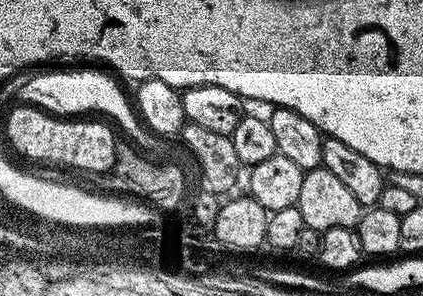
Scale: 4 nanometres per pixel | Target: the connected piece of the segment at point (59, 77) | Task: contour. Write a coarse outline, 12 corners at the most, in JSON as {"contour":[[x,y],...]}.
{"contour":[[97,67],[27,80],[18,100],[55,116],[117,121],[130,142],[153,141],[130,98]]}

